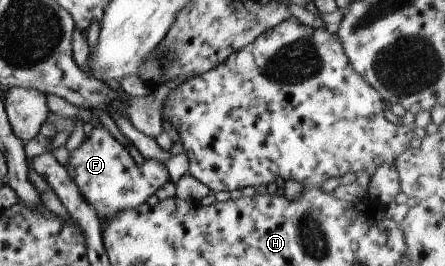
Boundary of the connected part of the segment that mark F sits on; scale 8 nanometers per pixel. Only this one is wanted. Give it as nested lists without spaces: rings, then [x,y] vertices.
[[[94,129],[74,151],[70,151],[64,167],[79,195],[95,212],[102,231],[104,222],[112,220],[124,209],[144,204],[150,195],[170,181],[162,162],[144,157],[142,163],[136,165],[127,149],[110,133],[94,133]]]

